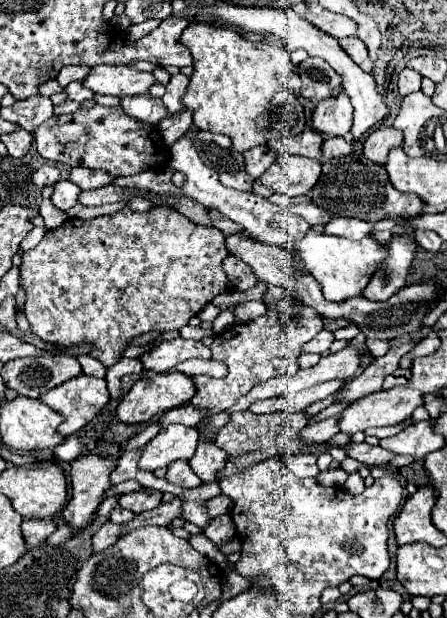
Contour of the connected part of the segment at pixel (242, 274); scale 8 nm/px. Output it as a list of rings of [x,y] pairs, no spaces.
[[[228,255],[224,259],[224,271],[226,271],[228,279],[234,283],[234,287],[238,291],[246,291],[246,289],[250,289],[250,287],[254,287],[258,283],[252,269],[248,265],[244,265],[244,261],[240,261],[238,257]]]

